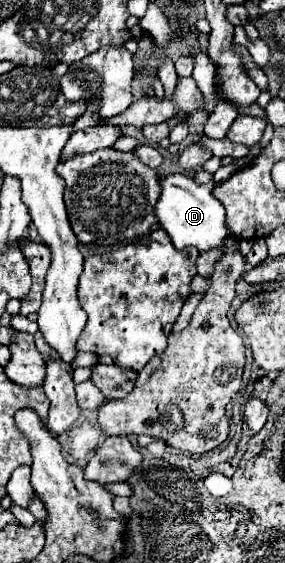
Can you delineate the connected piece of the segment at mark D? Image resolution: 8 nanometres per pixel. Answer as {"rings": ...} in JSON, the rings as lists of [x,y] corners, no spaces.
{"rings":[[[234,163],[220,167],[214,173],[212,181],[210,183],[204,183],[204,185],[198,185],[192,177],[182,175],[182,173],[168,175],[166,179],[160,181],[162,195],[160,195],[160,201],[156,203],[154,215],[158,217],[162,229],[166,229],[166,233],[170,235],[172,245],[176,249],[196,247],[200,253],[204,253],[204,251],[222,247],[224,241],[230,237],[230,231],[226,227],[226,211],[224,211],[224,205],[212,195],[212,189],[220,181],[226,181],[232,173],[234,173]]]}

